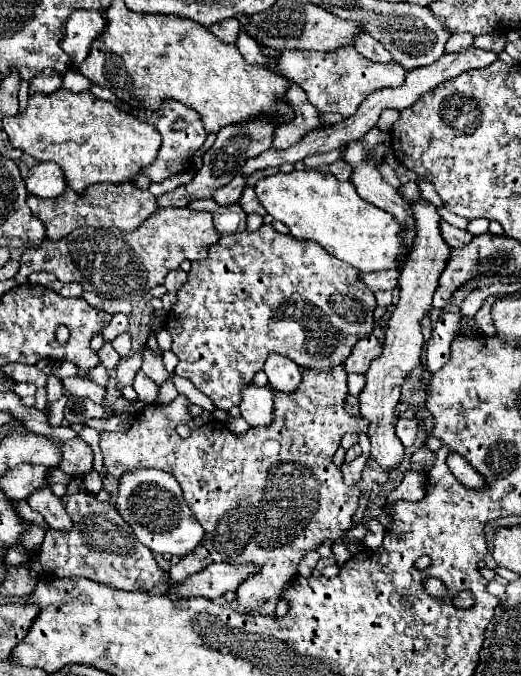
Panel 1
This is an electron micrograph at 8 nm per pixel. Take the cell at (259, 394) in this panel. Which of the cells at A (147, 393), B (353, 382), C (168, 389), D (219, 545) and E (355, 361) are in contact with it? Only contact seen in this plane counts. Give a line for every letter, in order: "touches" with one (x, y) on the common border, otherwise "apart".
A: apart
B: apart
C: apart
D: touches (273, 414)
E: apart

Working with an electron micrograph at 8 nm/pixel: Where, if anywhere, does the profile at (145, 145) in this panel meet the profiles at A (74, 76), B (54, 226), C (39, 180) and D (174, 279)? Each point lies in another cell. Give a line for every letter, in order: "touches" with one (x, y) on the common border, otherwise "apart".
A: touches (73, 91)
B: touches (97, 183)
C: touches (58, 167)
D: apart

